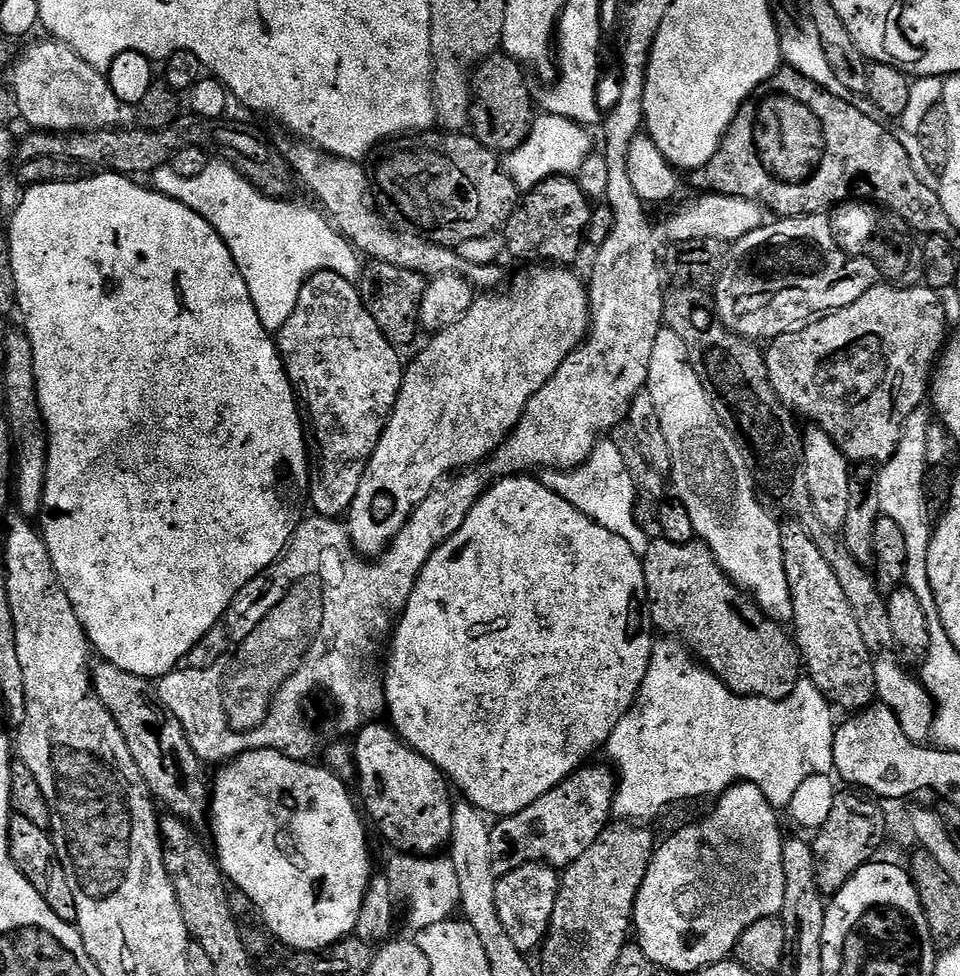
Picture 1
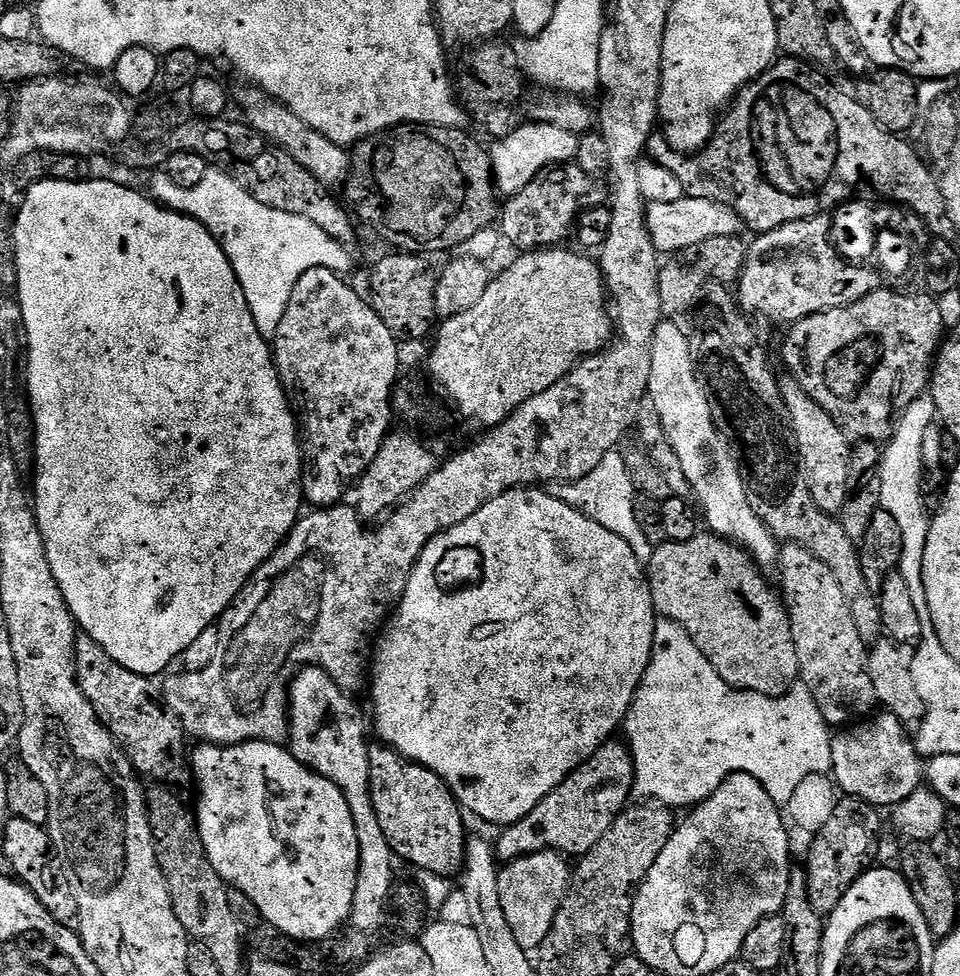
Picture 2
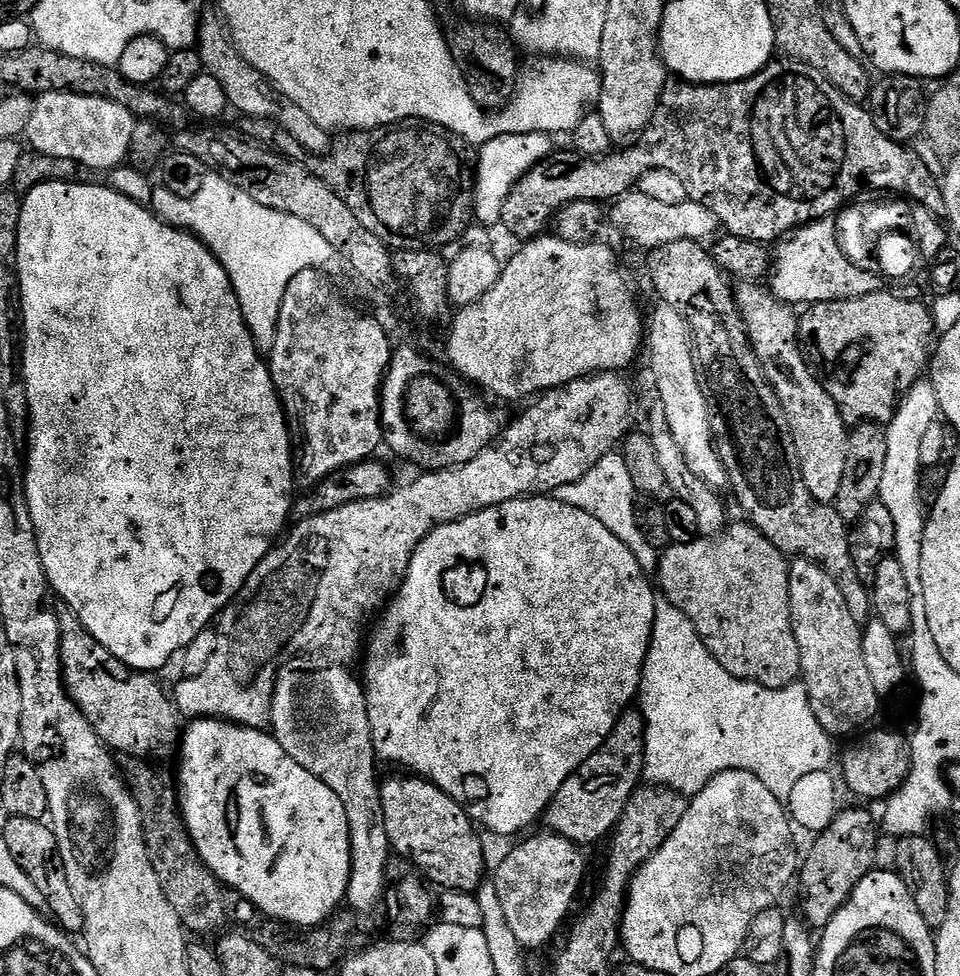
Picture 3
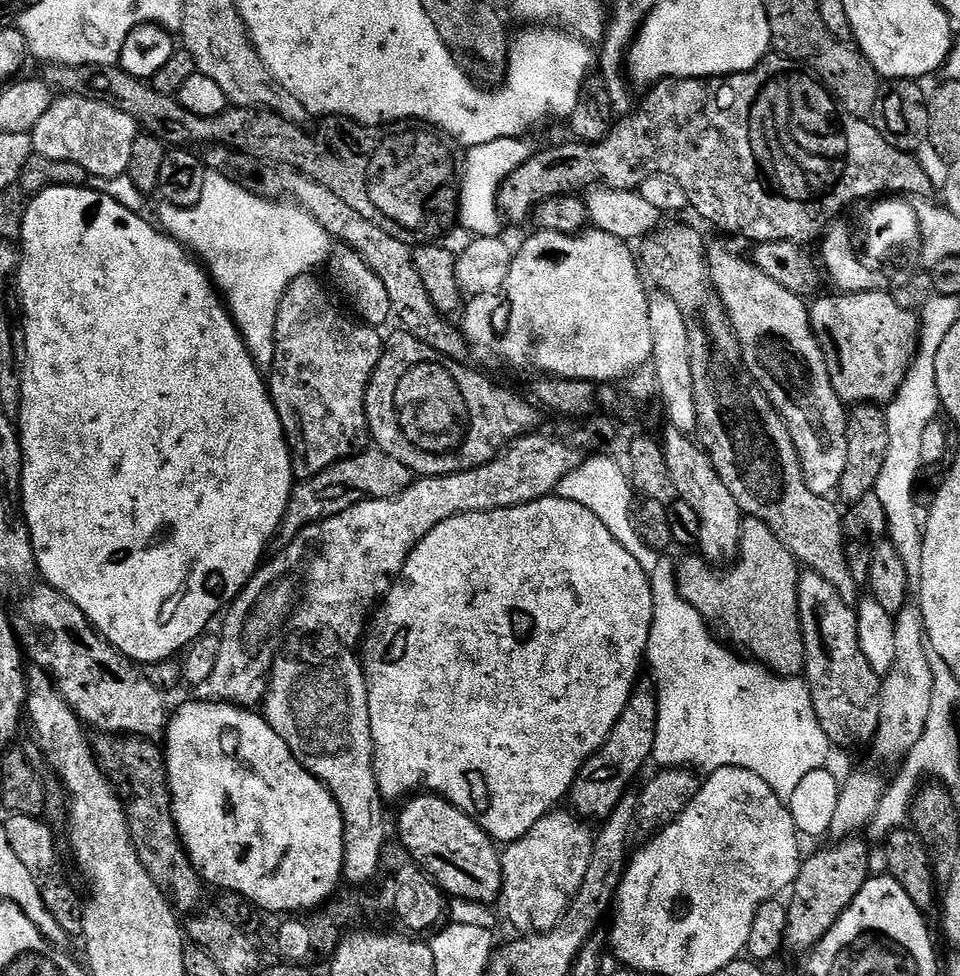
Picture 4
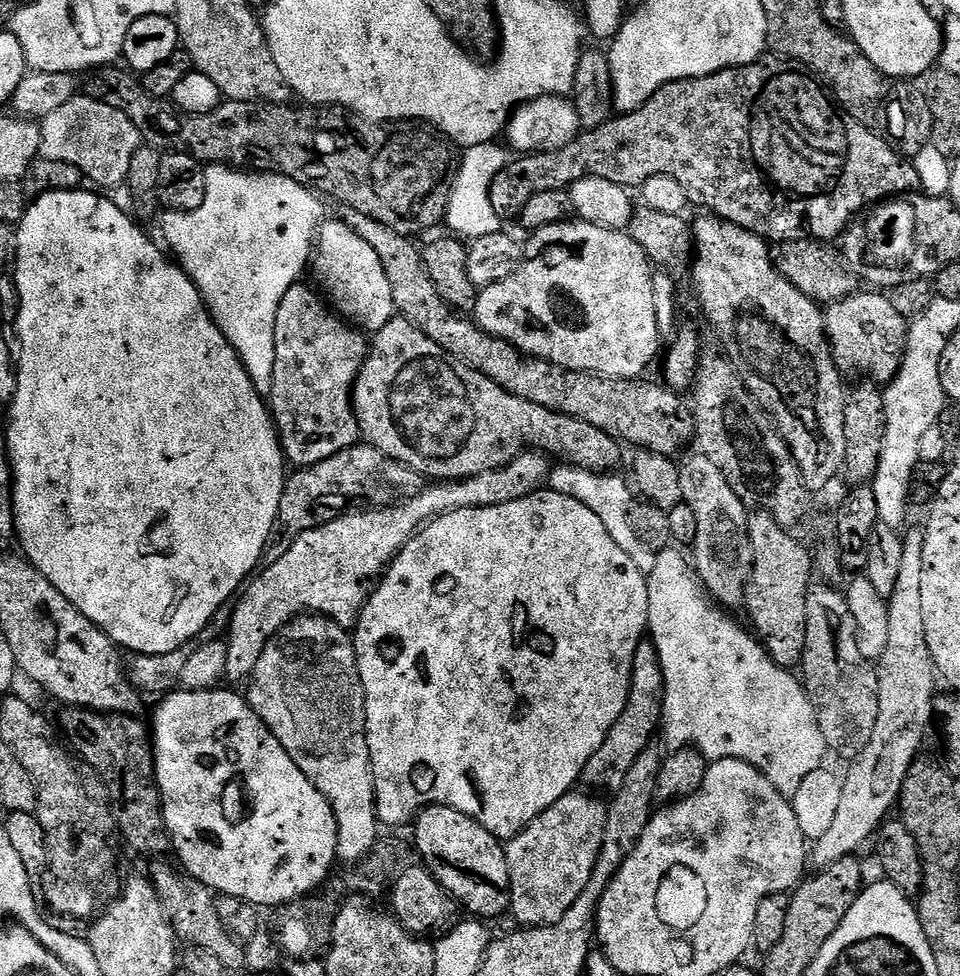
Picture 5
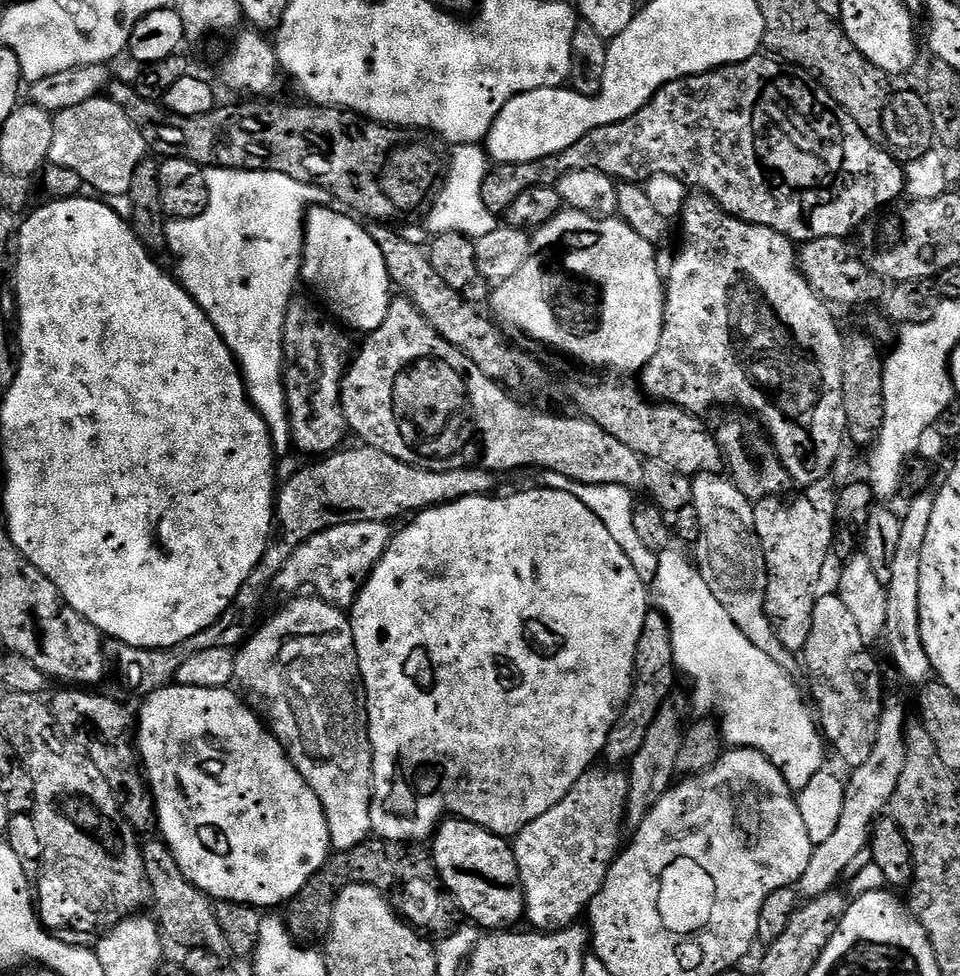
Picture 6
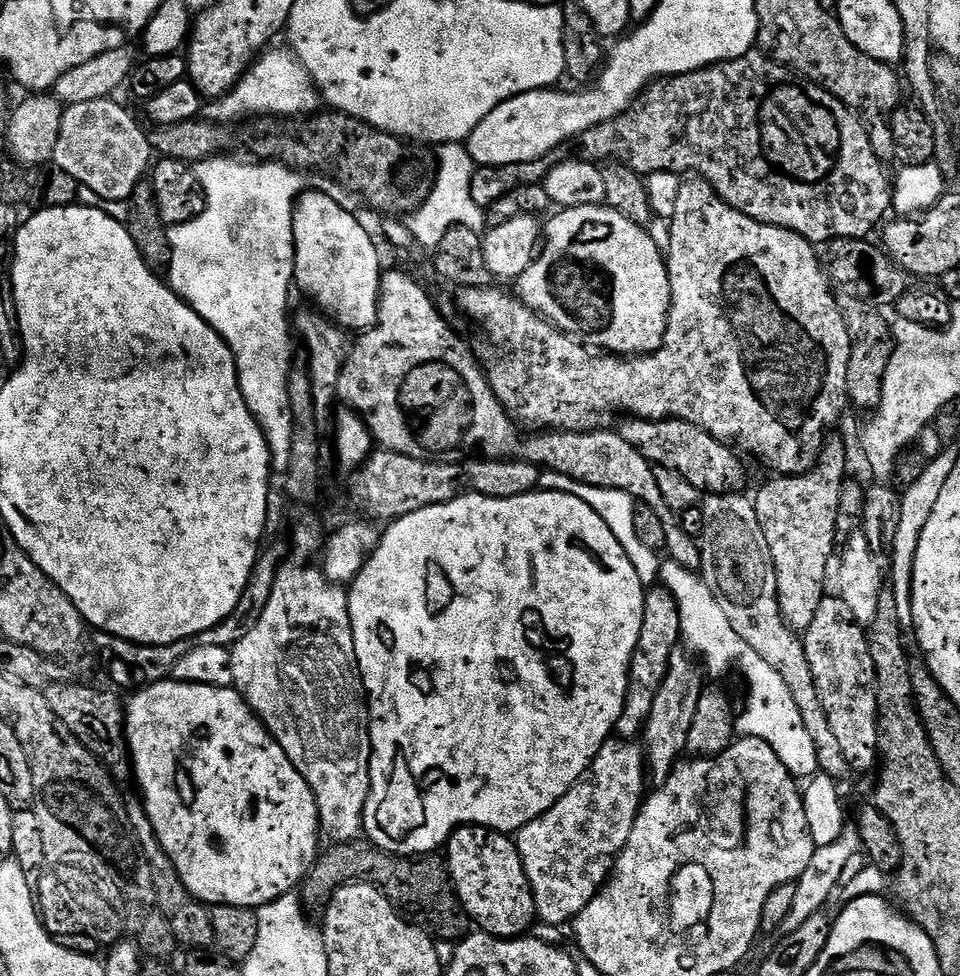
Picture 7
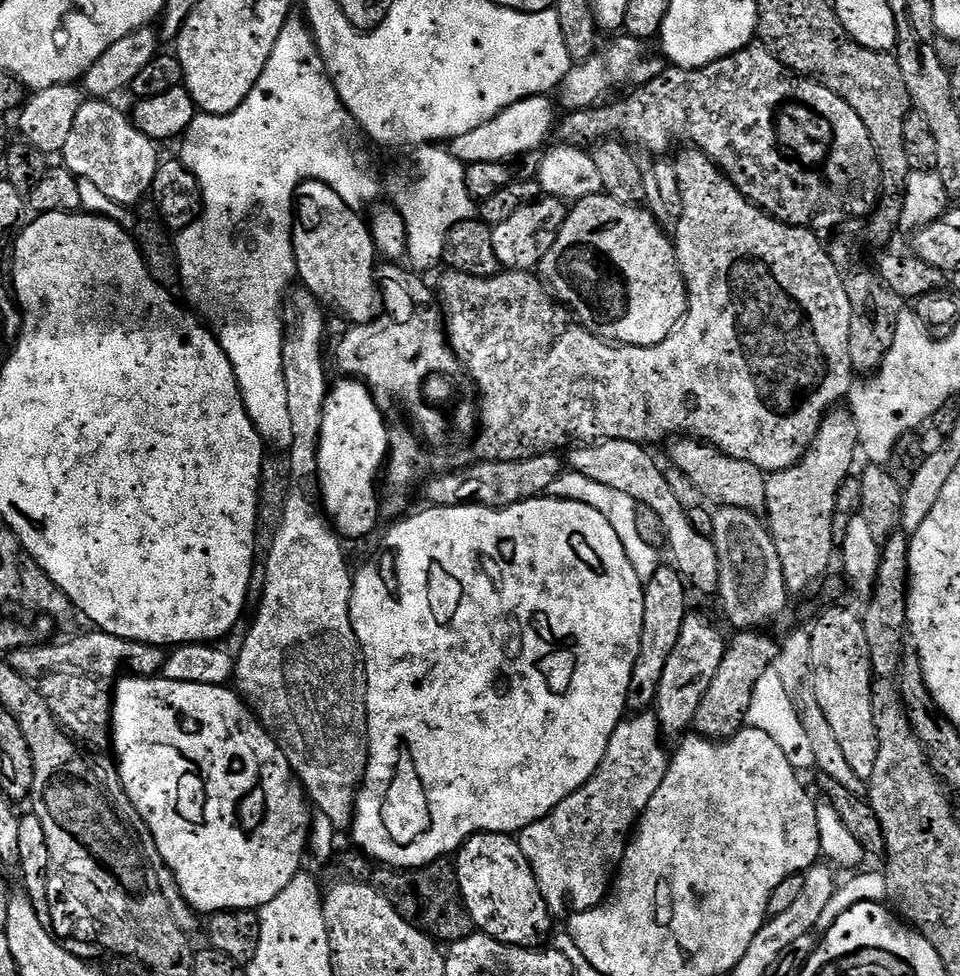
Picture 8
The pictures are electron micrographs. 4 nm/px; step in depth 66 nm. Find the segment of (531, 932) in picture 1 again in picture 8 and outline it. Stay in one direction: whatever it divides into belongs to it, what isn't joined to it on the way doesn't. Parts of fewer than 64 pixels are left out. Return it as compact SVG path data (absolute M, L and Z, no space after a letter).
M640 710L629 715L621 720L614 734L610 734L610 746L606 746L606 754L595 776L591 776L577 792L570 794L570 798L546 814L546 818L535 820L519 832L520 849L534 870L538 890L542 890L542 898L553 917L565 915L564 900L568 903L569 913L585 912L601 904L608 895L639 818L646 810L650 798L654 798L658 786L662 786L662 778L666 778L670 752L664 749L663 742L655 711Z

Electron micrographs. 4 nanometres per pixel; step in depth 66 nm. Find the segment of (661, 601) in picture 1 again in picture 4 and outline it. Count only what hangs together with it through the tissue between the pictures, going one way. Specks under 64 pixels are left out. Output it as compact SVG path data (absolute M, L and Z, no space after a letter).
M745 519L740 535L740 547L742 551L731 566L723 569L724 573L709 566L704 557L699 554L685 555L688 557L676 564L676 588L680 591L680 596L686 602L690 602L690 606L694 606L698 614L702 614L709 628L721 641L732 646L740 644L741 653L747 654L755 663L763 664L768 671L775 672L777 676L799 677L803 673L806 658L804 635L800 629L800 607L798 606L801 565L793 549L784 541L779 540L774 530L770 530L770 526L766 526L766 522L761 520Z

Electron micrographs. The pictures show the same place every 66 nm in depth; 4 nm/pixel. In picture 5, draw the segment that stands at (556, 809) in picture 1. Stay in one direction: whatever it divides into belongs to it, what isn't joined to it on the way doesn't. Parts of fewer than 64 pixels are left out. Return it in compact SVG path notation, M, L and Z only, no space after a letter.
M651 639L641 640L638 650L634 656L634 666L632 667L632 685L628 691L628 701L624 707L624 712L610 726L610 734L606 734L606 742L586 762L583 783L588 783L587 787L592 790L599 790L601 793L615 793L617 788L624 785L626 774L630 774L630 768L634 762L645 752L647 748L653 747L655 738L662 728L664 719L664 675L660 658L656 653L656 645Z

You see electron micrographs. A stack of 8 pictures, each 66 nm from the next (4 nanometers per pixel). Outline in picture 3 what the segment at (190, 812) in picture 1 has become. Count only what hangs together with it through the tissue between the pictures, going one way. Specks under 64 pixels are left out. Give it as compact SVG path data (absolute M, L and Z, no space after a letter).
M67 610L59 613L60 618L60 664L64 668L64 688L68 697L82 710L92 729L98 734L102 743L108 745L113 753L125 752L128 758L156 758L168 756L177 751L182 740L182 720L173 697L160 689L155 675L147 672L134 672L121 660L114 658L106 646L102 646L82 626L76 615Z

